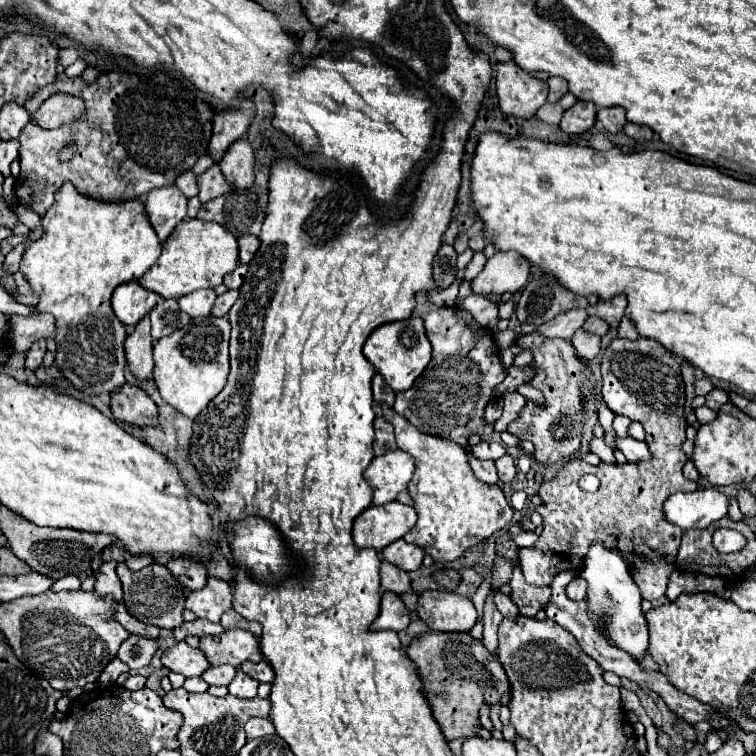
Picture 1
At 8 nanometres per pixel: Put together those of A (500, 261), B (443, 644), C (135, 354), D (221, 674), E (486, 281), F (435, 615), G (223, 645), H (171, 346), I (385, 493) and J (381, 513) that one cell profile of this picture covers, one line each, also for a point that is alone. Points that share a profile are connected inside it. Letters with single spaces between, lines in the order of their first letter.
A E
B
C
D
F
G
H
I
J

